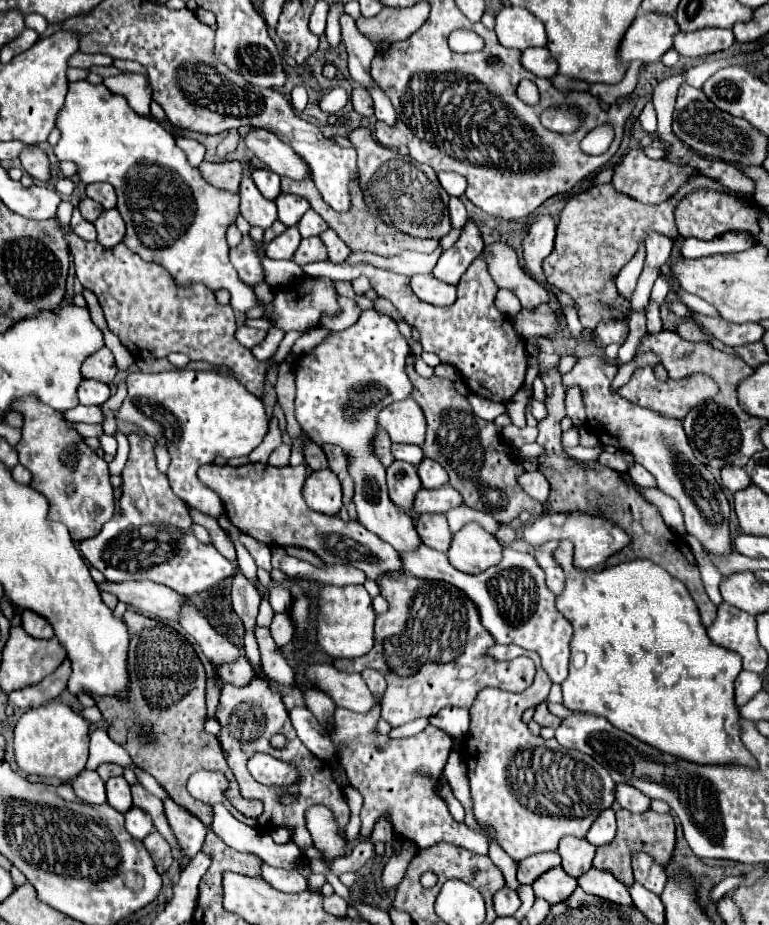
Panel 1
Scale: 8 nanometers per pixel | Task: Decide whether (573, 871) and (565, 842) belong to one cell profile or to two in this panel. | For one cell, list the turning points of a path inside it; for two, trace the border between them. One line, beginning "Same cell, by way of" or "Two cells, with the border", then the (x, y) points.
Same cell, by way of (572, 857)

